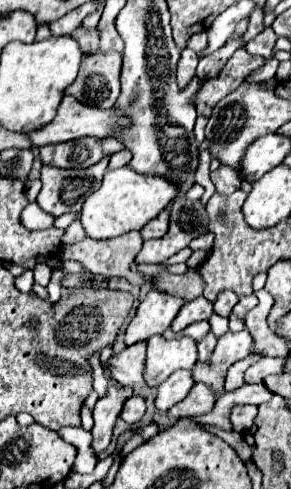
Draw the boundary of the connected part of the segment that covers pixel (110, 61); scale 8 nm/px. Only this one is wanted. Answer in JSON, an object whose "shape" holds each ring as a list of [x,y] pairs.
{"shape":[[[114,50],[84,56],[78,78],[66,94],[94,108],[112,108],[120,96],[120,66],[122,56]]]}

